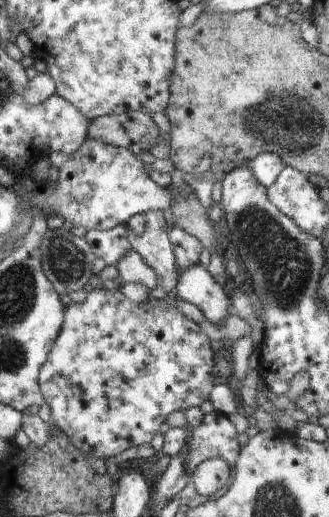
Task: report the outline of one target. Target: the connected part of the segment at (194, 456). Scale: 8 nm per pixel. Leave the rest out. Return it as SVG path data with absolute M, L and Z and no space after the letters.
M221 412L204 414L201 426L190 429L190 436L183 452L185 472L192 472L210 458L222 458L229 468L236 466L239 458L239 434L233 422Z

